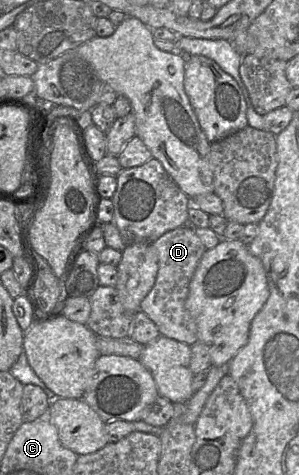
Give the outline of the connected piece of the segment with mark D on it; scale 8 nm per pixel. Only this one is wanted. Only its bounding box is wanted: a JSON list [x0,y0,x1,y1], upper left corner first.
[139,224,206,346]

